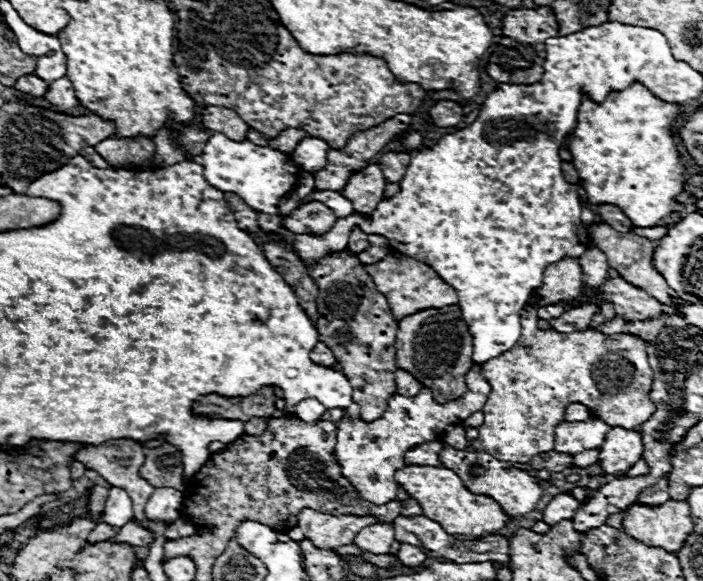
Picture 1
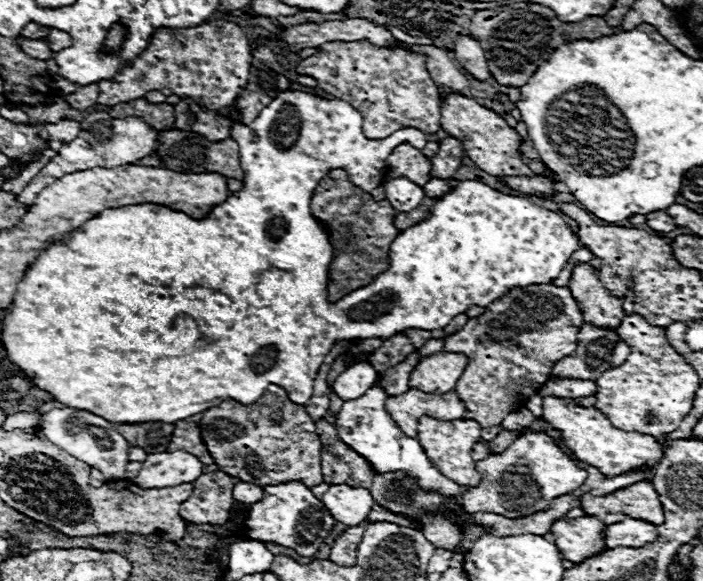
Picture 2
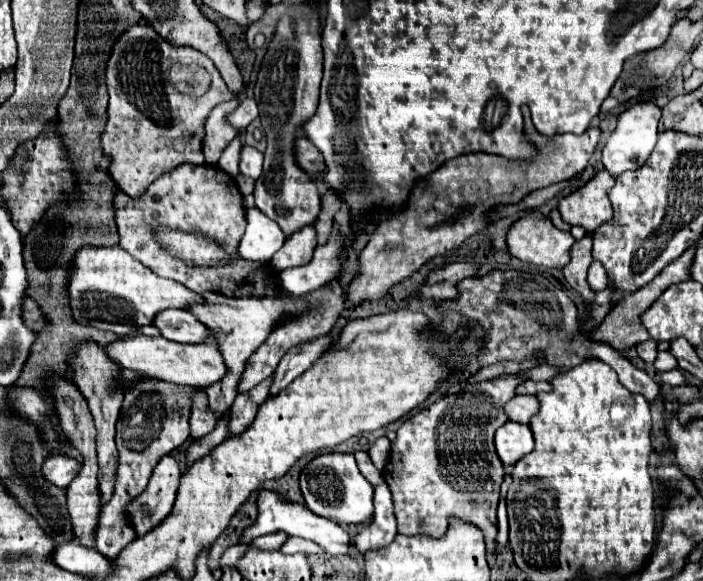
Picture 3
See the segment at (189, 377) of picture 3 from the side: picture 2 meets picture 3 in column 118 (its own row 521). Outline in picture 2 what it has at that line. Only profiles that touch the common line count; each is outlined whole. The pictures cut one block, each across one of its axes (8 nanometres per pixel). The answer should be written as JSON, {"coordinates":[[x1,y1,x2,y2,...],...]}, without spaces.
{"coordinates":[[330,486,322,500,328,512,346,526,358,526,366,522,372,510,372,496,366,488,352,488,352,486]]}

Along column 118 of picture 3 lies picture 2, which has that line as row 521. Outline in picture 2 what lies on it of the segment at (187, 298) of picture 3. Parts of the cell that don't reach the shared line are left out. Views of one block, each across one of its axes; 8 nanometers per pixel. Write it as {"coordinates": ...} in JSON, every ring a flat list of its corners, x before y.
{"coordinates":[[288,482,278,486,266,486,264,498,250,506,248,520,246,520,246,536,256,538,262,542,274,542,286,548,296,550,300,556,314,556,330,534,334,526,334,518,326,512,326,506,300,482]]}

